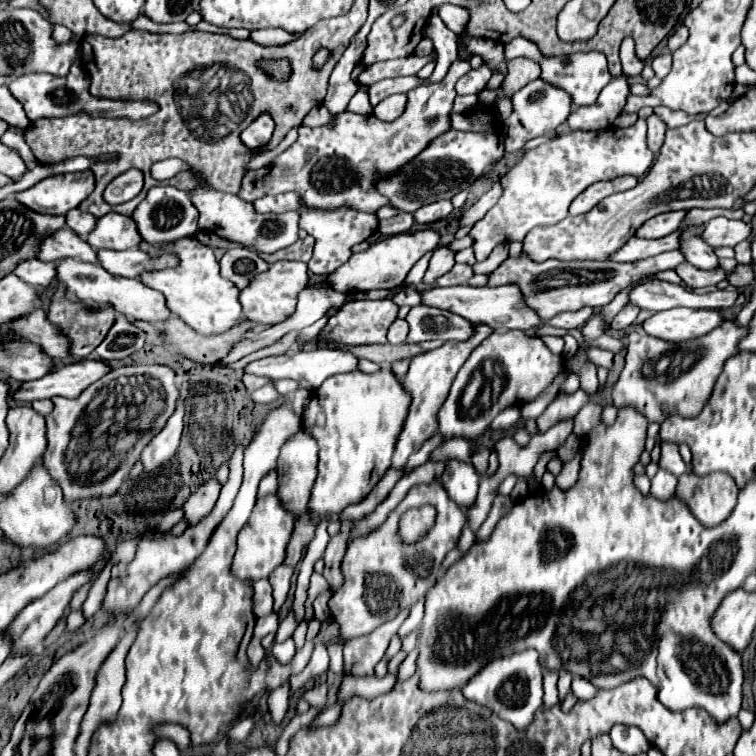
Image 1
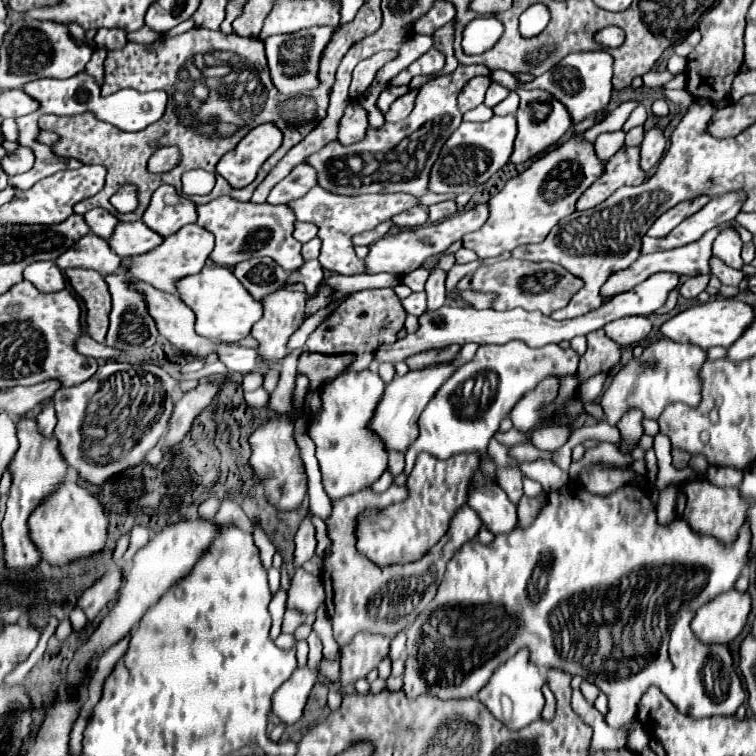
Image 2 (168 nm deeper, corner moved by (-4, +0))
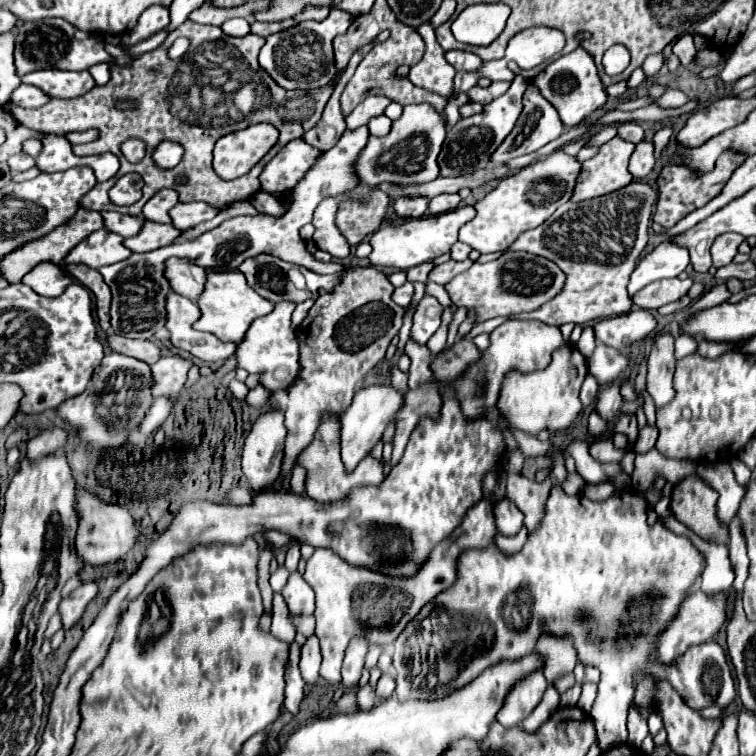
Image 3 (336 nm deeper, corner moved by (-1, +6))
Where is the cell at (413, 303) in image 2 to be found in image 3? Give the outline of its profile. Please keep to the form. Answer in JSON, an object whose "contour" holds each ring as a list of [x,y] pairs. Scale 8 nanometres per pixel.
{"contour":[[[406,282],[406,284],[402,284],[400,288],[396,288],[396,290],[394,290],[394,294],[392,294],[392,300],[394,300],[398,306],[406,308],[406,306],[410,304],[412,296],[414,296],[414,286],[412,286],[410,282]]]}

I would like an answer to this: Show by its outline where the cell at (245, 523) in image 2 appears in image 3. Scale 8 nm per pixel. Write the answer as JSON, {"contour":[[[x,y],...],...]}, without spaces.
{"contour":[[[271,530],[264,534],[264,539],[270,543],[273,543],[275,548],[279,548],[288,545],[291,537],[286,533]]]}

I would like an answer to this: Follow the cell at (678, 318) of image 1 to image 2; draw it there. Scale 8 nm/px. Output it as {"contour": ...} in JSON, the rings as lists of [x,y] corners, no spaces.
{"contour":[[[717,298],[717,300],[709,300],[705,304],[697,304],[697,306],[691,306],[687,310],[679,312],[677,316],[673,316],[665,324],[661,324],[659,330],[663,336],[667,336],[675,342],[699,344],[705,350],[709,350],[713,346],[729,348],[743,334],[747,324],[751,324],[751,320],[753,320],[753,308],[747,306],[745,302],[729,300],[729,298]]]}

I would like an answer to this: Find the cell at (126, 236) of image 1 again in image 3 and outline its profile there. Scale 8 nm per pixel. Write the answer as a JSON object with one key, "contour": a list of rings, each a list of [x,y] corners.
{"contour":[[[146,222],[144,230],[136,238],[124,240],[124,246],[128,246],[132,252],[150,252],[162,246],[172,244],[176,238],[180,238],[180,230],[176,230],[172,224],[156,224]]]}

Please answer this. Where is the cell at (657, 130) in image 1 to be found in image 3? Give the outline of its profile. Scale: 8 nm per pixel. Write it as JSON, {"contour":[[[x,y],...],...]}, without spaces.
{"contour":[[[640,142],[636,144],[636,150],[630,158],[630,174],[634,178],[646,178],[654,168],[654,144],[652,142]]]}

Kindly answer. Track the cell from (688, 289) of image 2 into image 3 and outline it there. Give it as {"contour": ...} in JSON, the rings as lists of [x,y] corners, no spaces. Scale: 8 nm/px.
{"contour":[[[670,278],[670,280],[656,280],[644,286],[640,292],[632,296],[632,302],[642,310],[658,310],[664,304],[680,300],[692,286],[692,280],[686,278]]]}

